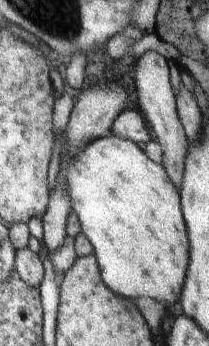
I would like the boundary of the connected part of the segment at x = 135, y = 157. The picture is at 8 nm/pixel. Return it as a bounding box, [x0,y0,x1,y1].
[59,134,189,308]

